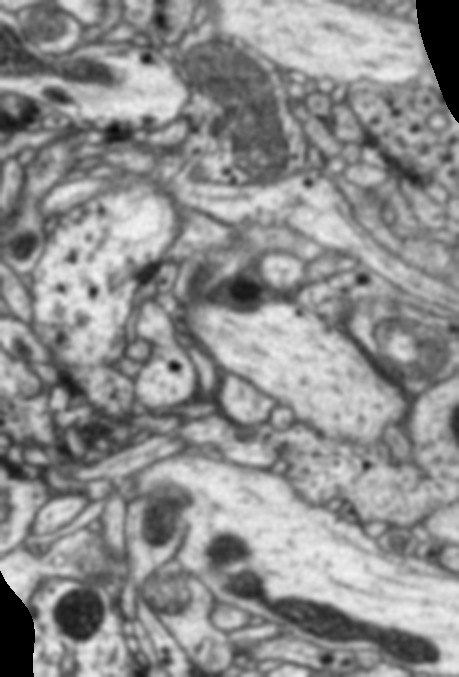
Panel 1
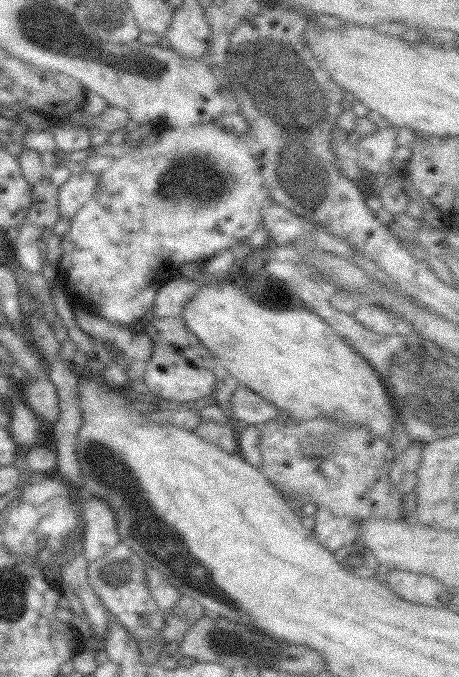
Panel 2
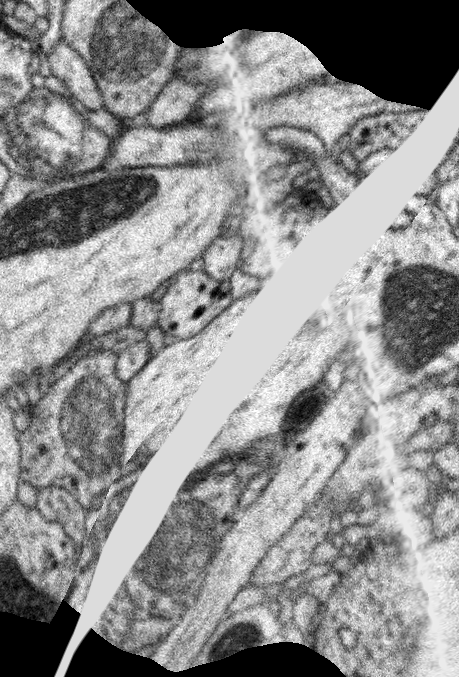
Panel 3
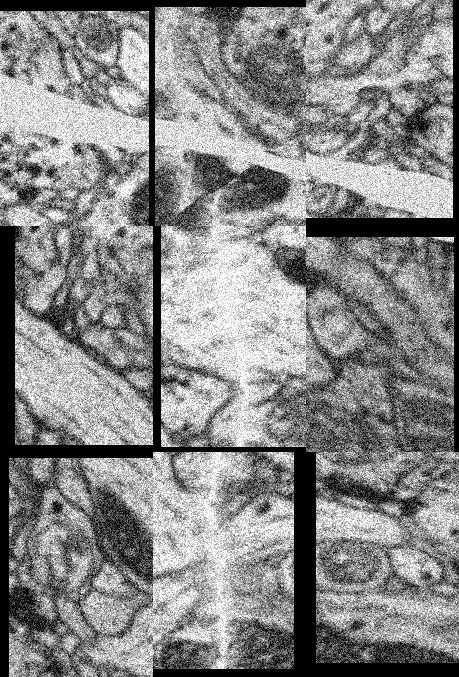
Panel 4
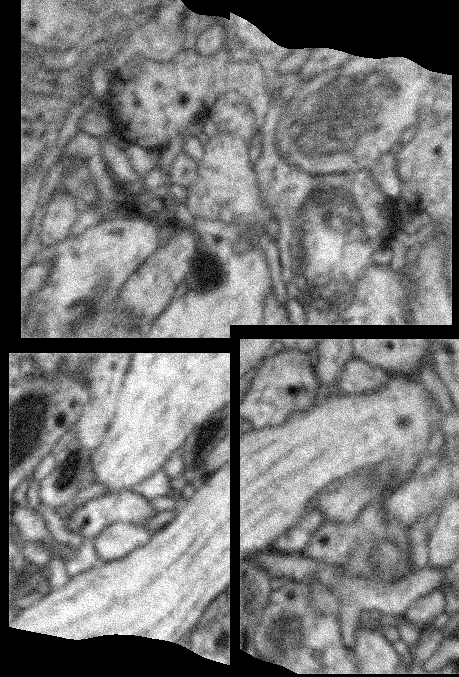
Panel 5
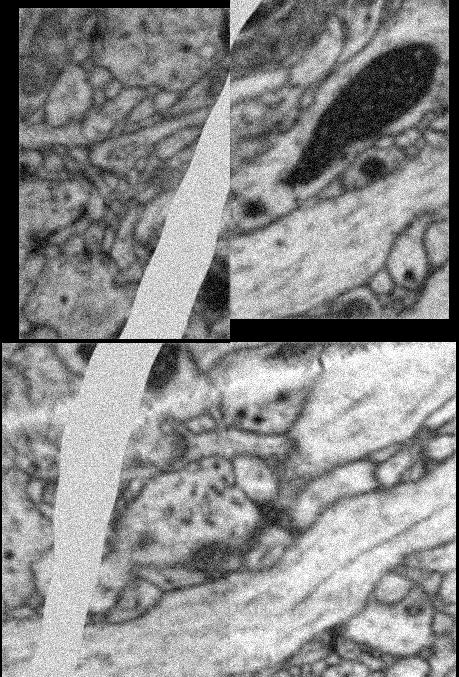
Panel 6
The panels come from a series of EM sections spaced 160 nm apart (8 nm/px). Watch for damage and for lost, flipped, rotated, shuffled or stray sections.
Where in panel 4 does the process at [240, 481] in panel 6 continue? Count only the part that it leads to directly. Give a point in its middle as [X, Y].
[193, 466]

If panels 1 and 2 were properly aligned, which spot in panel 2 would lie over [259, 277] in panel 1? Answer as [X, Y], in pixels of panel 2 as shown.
[287, 294]

